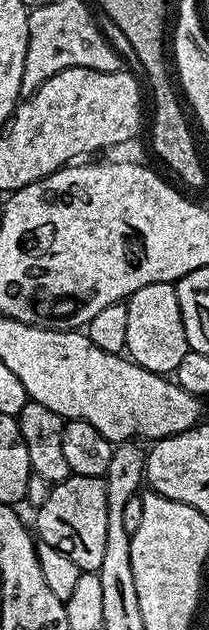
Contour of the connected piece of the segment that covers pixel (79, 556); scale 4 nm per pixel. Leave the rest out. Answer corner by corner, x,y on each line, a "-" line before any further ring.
70,475
51,486
46,501
35,510
34,533
41,542
66,555
76,563
81,573
95,573
102,567
102,554
106,552
106,487
103,477
77,477

